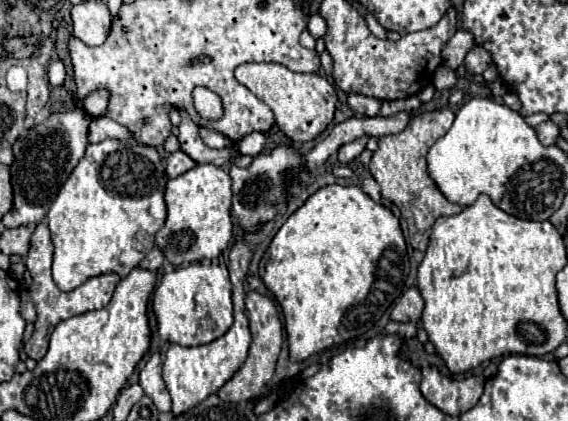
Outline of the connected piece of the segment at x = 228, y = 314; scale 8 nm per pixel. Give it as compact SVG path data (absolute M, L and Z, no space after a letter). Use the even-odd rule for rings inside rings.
M207 259L191 264L191 267L177 267L175 271L165 273L153 293L159 337L183 347L197 347L219 339L233 325L231 291L233 285L227 267L215 265Z

